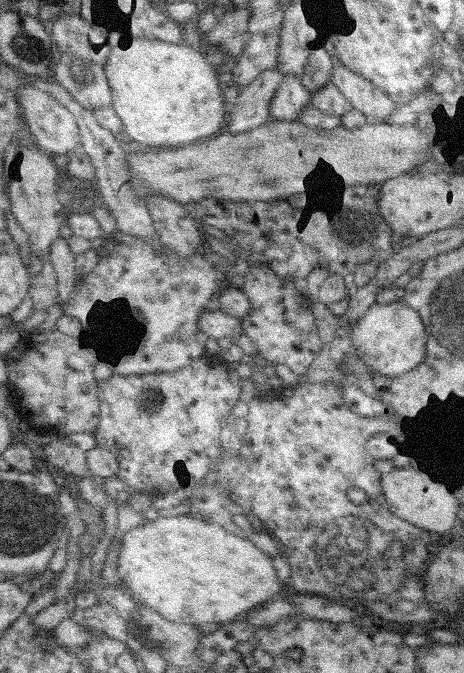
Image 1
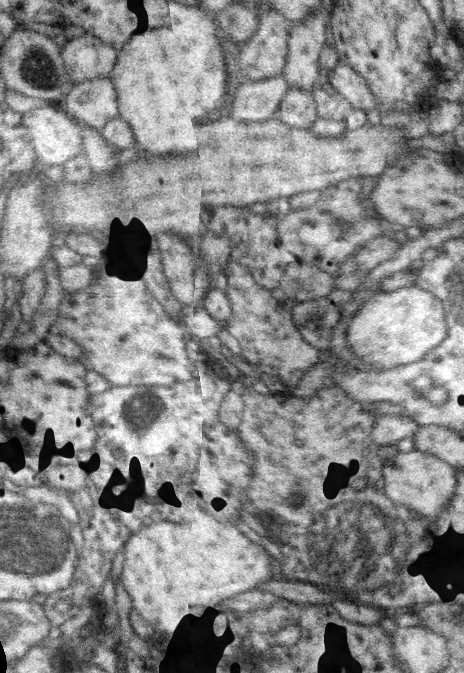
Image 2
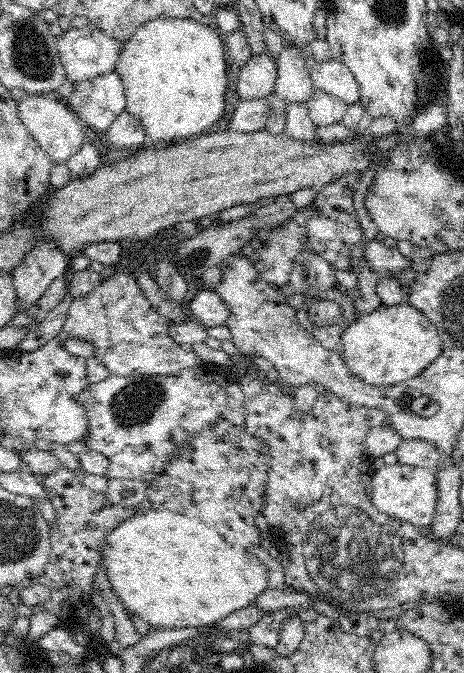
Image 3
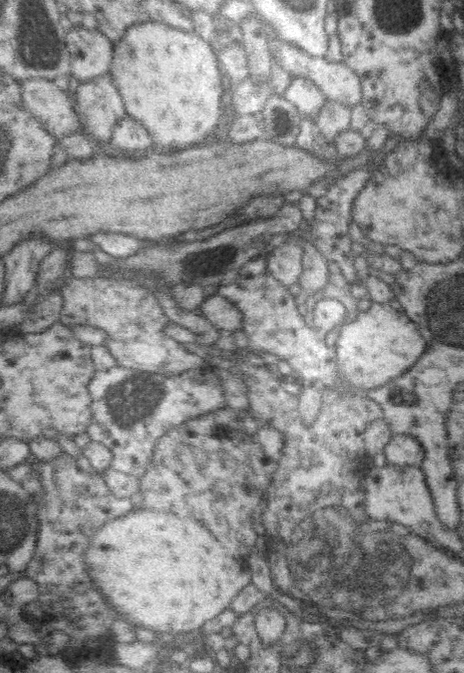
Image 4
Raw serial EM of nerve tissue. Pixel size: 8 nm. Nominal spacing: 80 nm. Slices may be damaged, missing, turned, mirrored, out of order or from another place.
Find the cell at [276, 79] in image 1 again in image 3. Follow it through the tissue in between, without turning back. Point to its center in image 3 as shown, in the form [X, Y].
[250, 116]

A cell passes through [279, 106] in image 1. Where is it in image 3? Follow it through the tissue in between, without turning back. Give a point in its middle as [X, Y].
[299, 125]

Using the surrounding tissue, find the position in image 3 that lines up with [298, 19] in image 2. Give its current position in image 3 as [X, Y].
[291, 29]

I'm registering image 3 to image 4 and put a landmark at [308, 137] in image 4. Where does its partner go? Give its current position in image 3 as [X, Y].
[300, 130]

